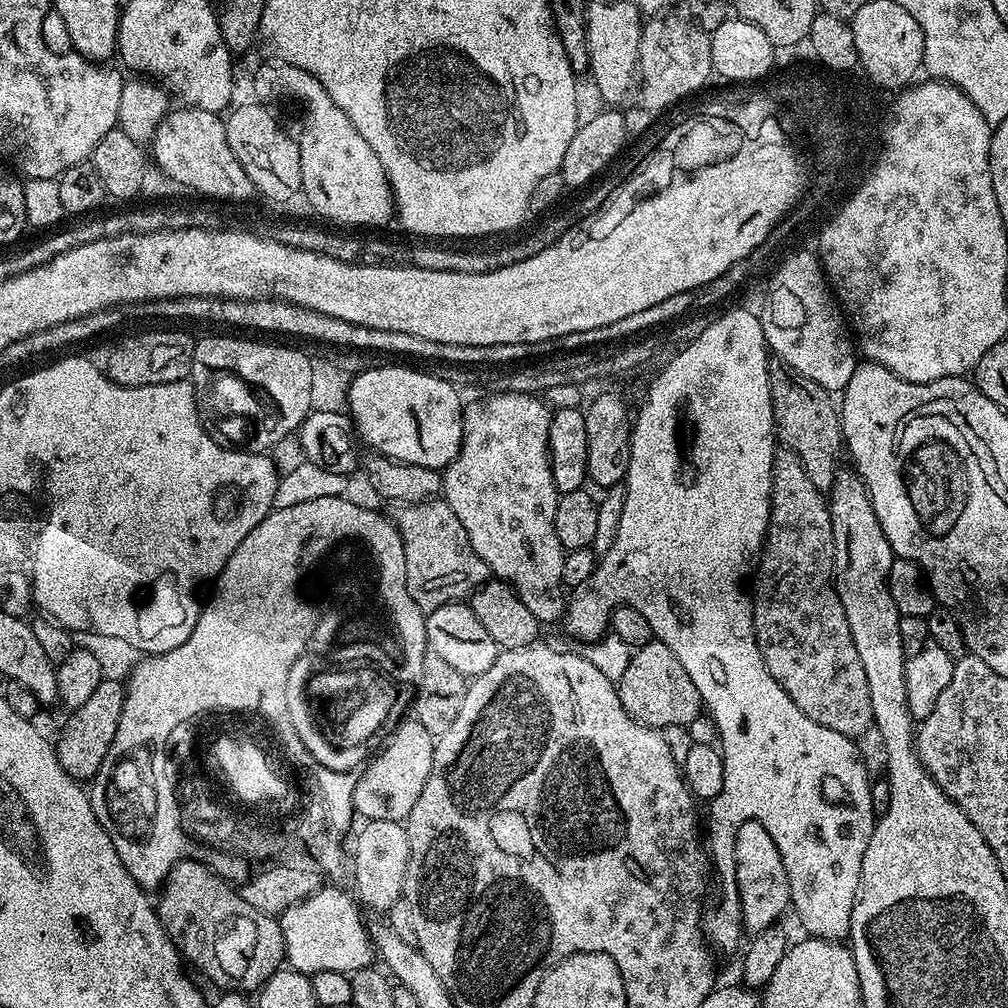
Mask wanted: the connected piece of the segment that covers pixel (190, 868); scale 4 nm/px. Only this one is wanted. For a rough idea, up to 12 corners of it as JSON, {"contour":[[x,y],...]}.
{"contour":[[196,858],[158,900],[189,965],[255,993],[285,963],[279,919]]}

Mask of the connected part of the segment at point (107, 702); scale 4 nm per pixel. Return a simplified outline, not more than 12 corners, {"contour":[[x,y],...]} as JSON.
{"contour":[[103,679],[67,713],[54,747],[88,782],[117,739],[125,685]]}

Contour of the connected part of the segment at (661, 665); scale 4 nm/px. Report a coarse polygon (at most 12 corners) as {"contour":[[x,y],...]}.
{"contour":[[655,638],[633,651],[618,691],[647,728],[692,726],[702,701]]}

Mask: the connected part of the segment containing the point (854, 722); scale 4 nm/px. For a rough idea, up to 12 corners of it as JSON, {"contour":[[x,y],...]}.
{"contour":[[786,447],[752,617],[817,729],[873,727],[825,493]]}

